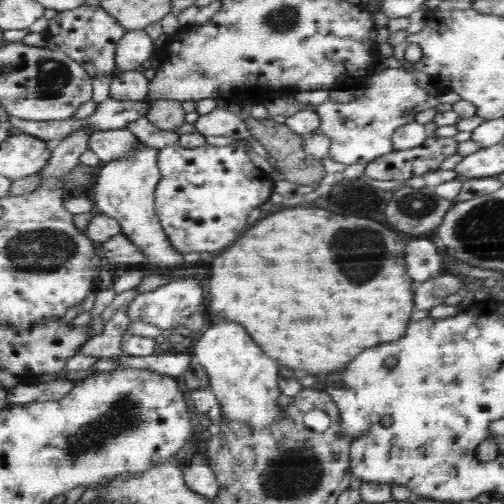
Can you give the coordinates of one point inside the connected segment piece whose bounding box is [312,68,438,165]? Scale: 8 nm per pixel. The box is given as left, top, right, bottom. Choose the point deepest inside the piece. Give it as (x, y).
(360, 130)

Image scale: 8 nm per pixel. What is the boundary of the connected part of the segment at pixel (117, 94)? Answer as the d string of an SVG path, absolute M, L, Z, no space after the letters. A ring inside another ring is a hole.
M139 70L124 71L110 76L109 96L120 100L148 100L148 78Z

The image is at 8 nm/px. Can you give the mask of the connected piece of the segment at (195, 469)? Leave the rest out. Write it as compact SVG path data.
M196 454L192 463L182 469L186 486L192 493L199 494L208 500L217 497L219 484L214 471L205 461L204 454Z

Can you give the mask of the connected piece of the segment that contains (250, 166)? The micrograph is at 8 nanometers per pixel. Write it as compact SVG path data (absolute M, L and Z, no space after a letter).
M178 144L158 150L158 168L161 176L155 188L154 206L162 229L174 251L180 255L191 252L222 252L239 240L248 230L248 216L254 208L267 202L274 190L274 181L257 168L242 147L236 144L198 148L184 148Z

